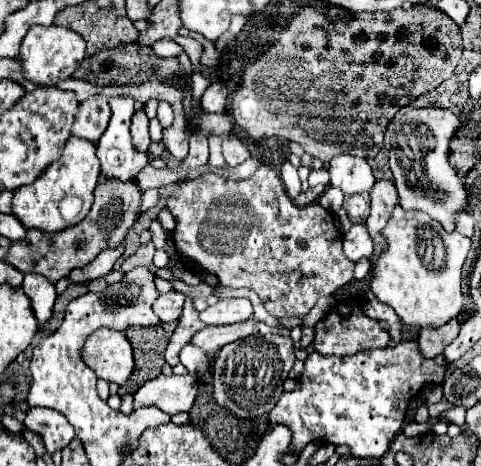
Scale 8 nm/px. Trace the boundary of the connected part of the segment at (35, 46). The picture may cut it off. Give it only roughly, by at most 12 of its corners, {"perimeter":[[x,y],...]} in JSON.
{"perimeter":[[30,27],[18,61],[36,85],[70,79],[86,57],[82,35]]}

